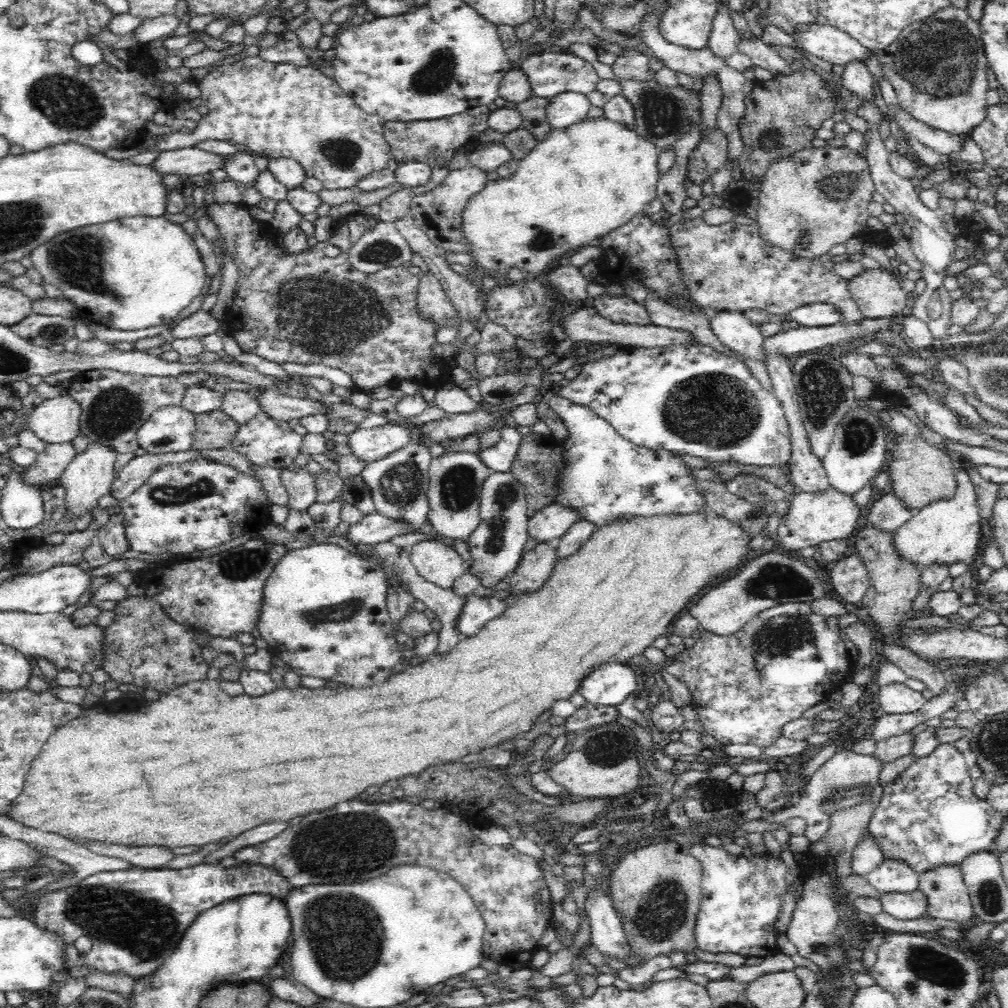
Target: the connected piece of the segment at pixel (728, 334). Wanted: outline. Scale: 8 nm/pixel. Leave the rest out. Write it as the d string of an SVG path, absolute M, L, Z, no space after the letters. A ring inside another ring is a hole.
M715 311L709 321L717 339L729 351L760 363L769 362L764 357L765 338L746 315L738 311Z

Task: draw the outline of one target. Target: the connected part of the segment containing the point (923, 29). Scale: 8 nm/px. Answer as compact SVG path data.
M948 6L937 9L932 16L908 24L899 36L882 51L875 52L880 62L883 76L890 81L898 96L900 107L912 118L919 120L932 129L949 134L971 136L986 119L988 104L988 60L981 39L979 21L973 19L967 9Z

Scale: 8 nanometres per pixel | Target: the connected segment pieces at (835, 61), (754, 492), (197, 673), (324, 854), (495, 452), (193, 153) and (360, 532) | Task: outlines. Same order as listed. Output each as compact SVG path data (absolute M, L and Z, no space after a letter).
M798 24L794 28L794 40L798 48L814 54L832 65L841 66L855 61L865 63L867 49L847 32L827 24Z
M738 473L725 485L732 494L760 506L768 514L776 512L780 520L793 499L793 494L784 492L775 484L754 474Z
M145 595L126 596L116 602L112 612L114 620L103 634L103 664L100 665L110 679L118 683L133 684L136 688L156 689L159 693L172 691L191 681L207 680L210 663L202 658L202 647L196 643L193 631L168 617L156 600Z
M354 798L352 800L346 800L346 802L340 802L336 804L334 808L330 807L324 812L310 812L308 816L302 818L302 822L294 822L290 824L290 828L286 828L281 834L278 834L276 838L271 838L266 840L266 842L260 842L260 844L254 844L254 846L247 846L242 848L242 850L237 850L234 852L233 857L242 863L252 863L261 864L267 866L268 868L274 868L279 873L280 876L288 878L291 881L293 888L300 888L306 886L307 884L354 884L361 883L370 879L374 879L375 876L383 875L391 870L392 867L398 867L401 864L414 864L421 867L430 867L436 869L437 871L444 871L445 874L450 875L454 880L457 880L466 889L466 892L472 897L474 903L481 912L482 918L485 922L485 932L483 936L483 949L485 958L492 959L499 964L514 964L512 966L513 970L518 970L521 968L526 968L526 963L532 960L532 956L539 951L538 944L536 940L540 940L544 930L552 925L552 896L550 895L550 890L548 889L548 882L544 878L544 872L540 868L540 864L536 858L529 856L528 854L520 853L512 845L508 843L506 845L486 845L480 842L480 839L471 833L469 828L469 823L460 815L454 814L453 812L435 805L435 809L428 810L418 804L412 804L402 799L395 799L390 802L380 802L380 801L361 801L360 798Z
M502 427L500 439L489 448L480 449L477 455L493 472L508 472L517 455L523 436L516 427Z
M187 147L166 152L160 152L159 156L152 162L151 167L158 169L160 174L186 174L186 176L200 176L200 174L211 173L213 170L223 168L225 156L214 154L198 147Z
M375 511L363 515L362 520L350 525L345 538L354 545L374 545L390 541L394 536L402 536L409 531L407 522L392 520L391 517Z

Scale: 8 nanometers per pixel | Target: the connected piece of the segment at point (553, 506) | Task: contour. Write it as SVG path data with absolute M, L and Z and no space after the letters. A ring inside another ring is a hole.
M553 501L529 517L528 536L539 544L558 542L560 537L579 520L580 518L569 506Z

